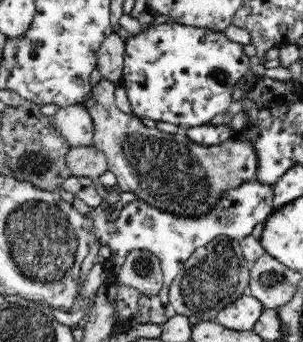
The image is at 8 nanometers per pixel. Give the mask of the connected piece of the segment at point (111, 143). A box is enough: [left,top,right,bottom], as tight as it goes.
[84,79,258,218]

